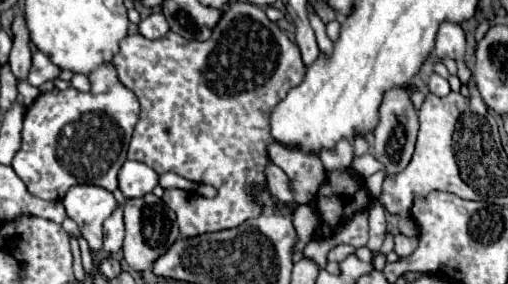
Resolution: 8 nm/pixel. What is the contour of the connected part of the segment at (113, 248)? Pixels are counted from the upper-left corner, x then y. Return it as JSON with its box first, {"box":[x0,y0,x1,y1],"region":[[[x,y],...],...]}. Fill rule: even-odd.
{"box":[103,207,125,253],"region":[[[117,207],[111,217],[105,219],[103,223],[105,229],[105,239],[103,239],[103,249],[107,253],[117,253],[123,245],[123,237],[125,237],[125,225],[123,225],[123,209]]]}

